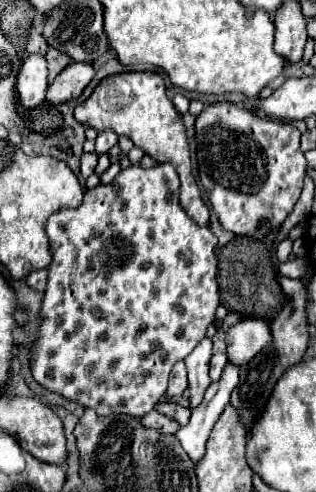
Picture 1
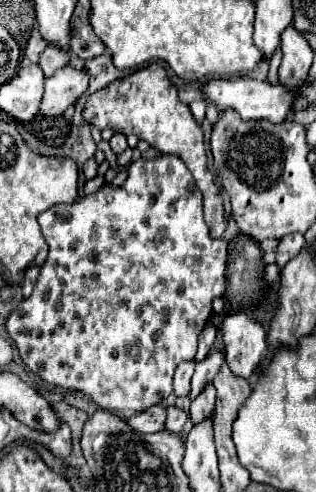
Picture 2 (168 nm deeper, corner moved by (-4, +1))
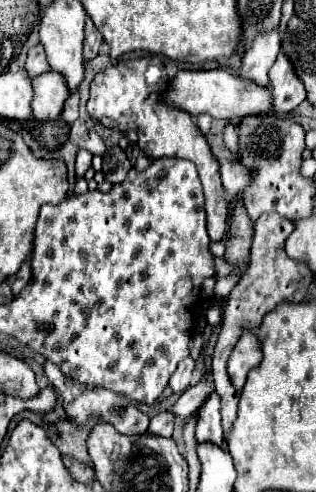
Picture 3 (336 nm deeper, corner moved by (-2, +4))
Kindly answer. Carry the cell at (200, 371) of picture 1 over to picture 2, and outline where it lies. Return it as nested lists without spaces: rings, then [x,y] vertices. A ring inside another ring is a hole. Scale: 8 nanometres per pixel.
[[[209,384],[193,402],[191,402],[191,422],[197,424],[209,416],[213,416],[215,410],[215,388],[213,384]]]

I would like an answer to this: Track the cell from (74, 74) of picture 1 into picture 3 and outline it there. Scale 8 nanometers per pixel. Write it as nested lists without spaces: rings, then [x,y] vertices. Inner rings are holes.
[[[55,71],[37,75],[33,79],[33,91],[35,91],[35,97],[31,103],[33,117],[39,121],[57,119],[63,111],[65,99],[69,97],[67,81],[63,79],[63,75],[55,73]]]

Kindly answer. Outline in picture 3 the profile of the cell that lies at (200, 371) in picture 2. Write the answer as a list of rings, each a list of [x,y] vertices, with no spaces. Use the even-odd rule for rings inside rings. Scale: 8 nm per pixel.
[[[207,373],[195,387],[189,387],[181,397],[179,401],[171,407],[171,413],[173,415],[181,415],[181,417],[187,417],[187,415],[193,415],[195,409],[203,403],[203,399],[207,399],[207,395],[213,391],[213,375]]]

